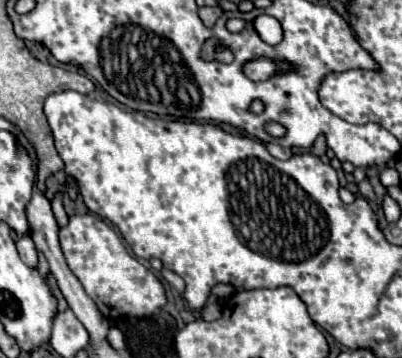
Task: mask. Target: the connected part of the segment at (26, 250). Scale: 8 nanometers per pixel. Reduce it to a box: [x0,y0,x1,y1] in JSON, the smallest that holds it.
[17,236,37,268]

